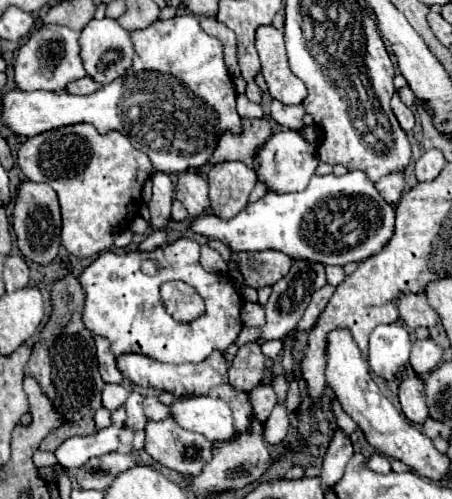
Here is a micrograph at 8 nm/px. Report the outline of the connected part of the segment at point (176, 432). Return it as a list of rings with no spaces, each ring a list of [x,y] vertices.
[[[164,419],[164,421],[148,421],[146,425],[146,445],[144,445],[144,451],[158,463],[162,463],[164,467],[168,469],[174,469],[176,473],[184,475],[198,475],[204,467],[206,461],[210,461],[212,457],[212,443],[200,435],[200,433],[192,433],[192,431],[186,431],[182,427],[176,425],[174,419]]]

